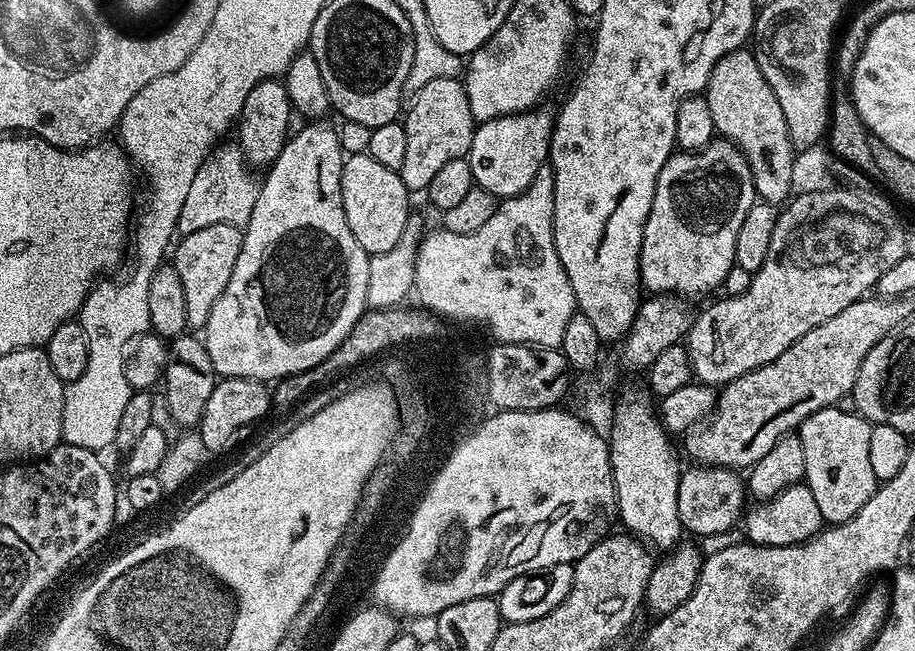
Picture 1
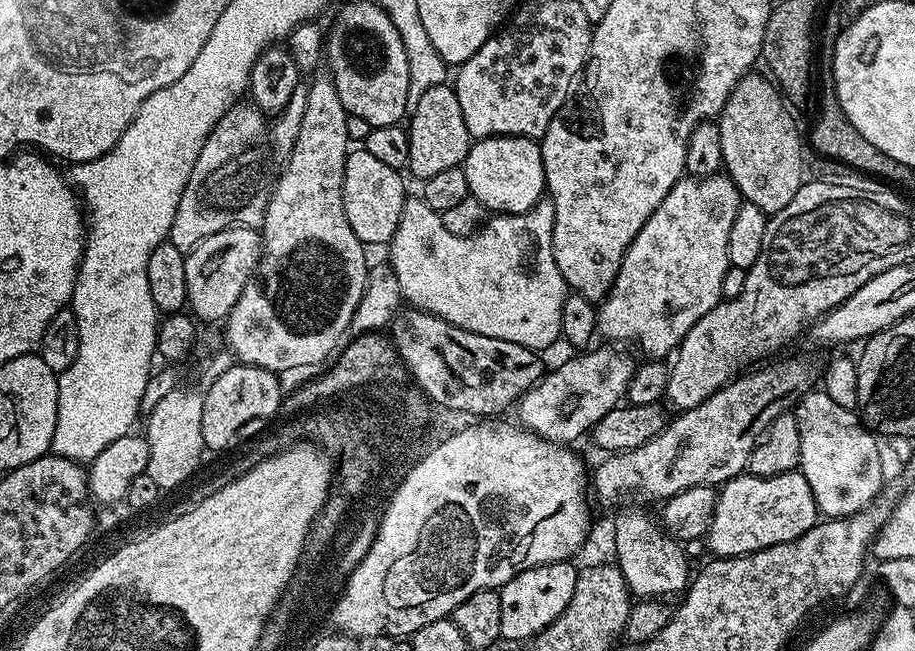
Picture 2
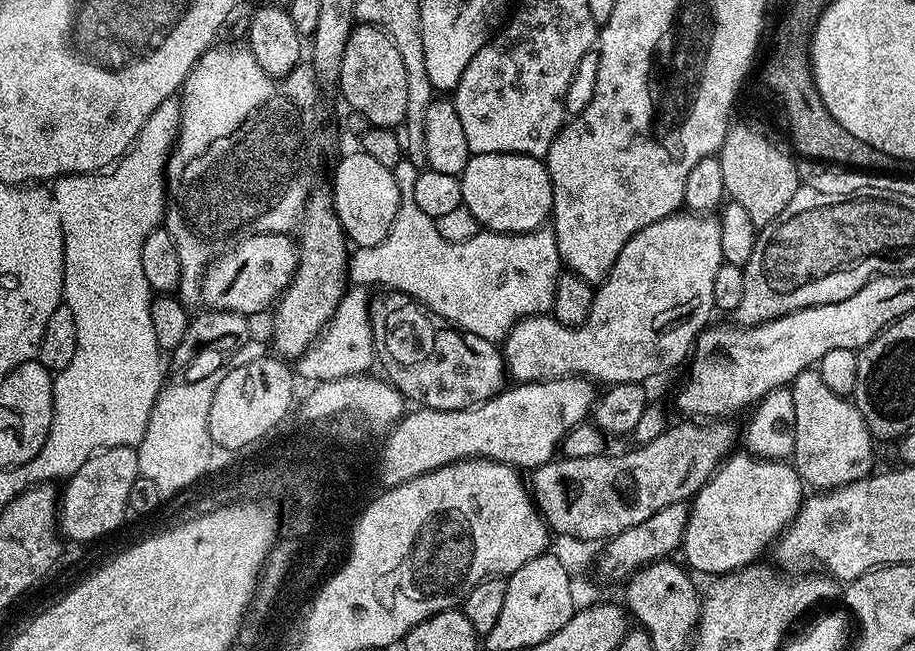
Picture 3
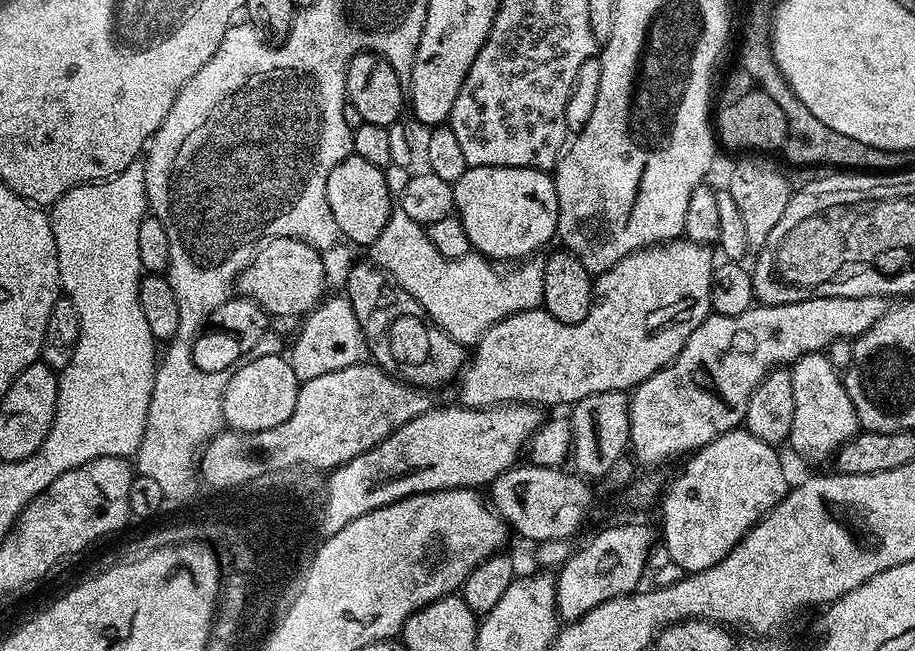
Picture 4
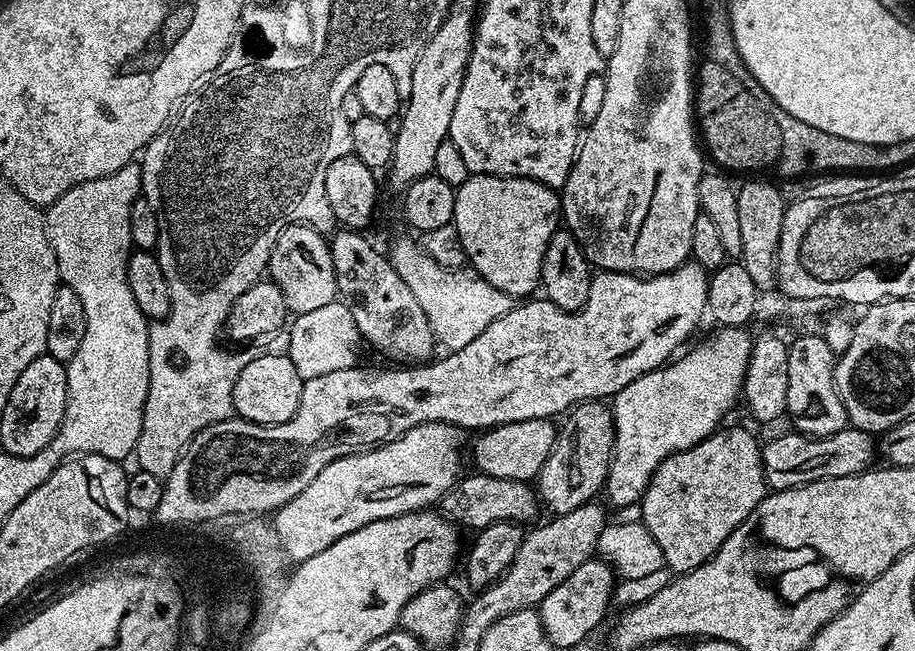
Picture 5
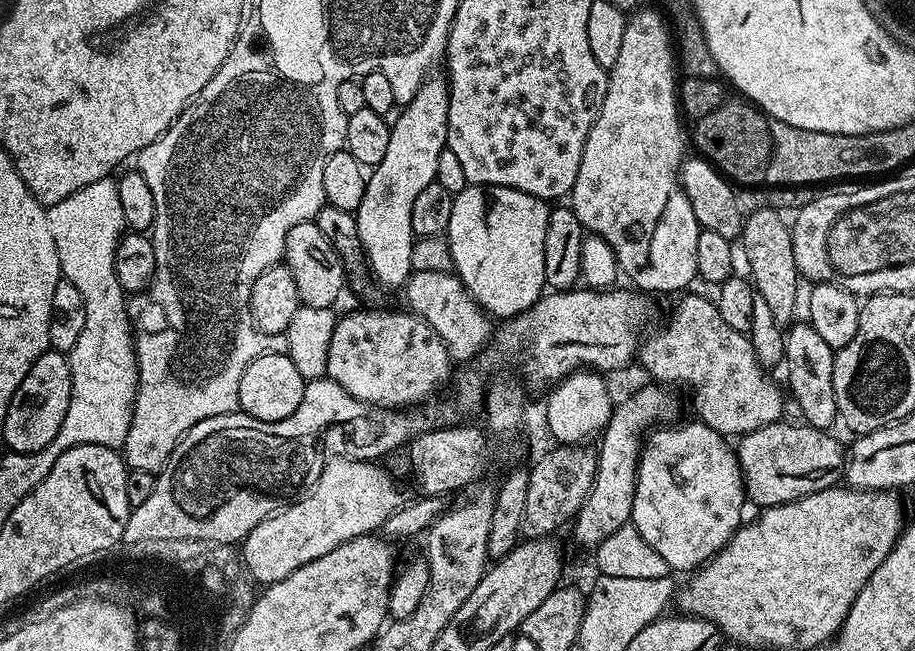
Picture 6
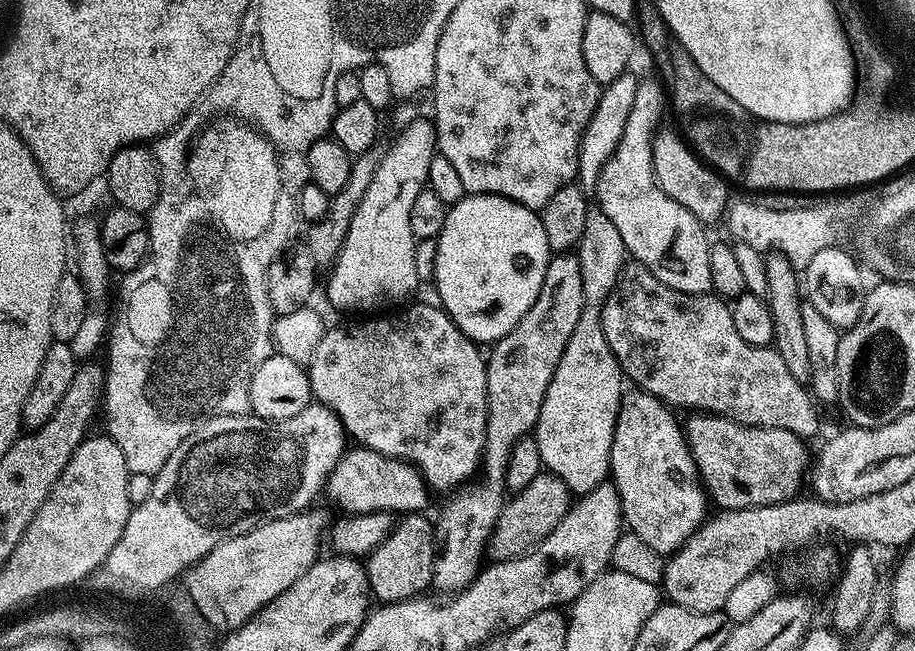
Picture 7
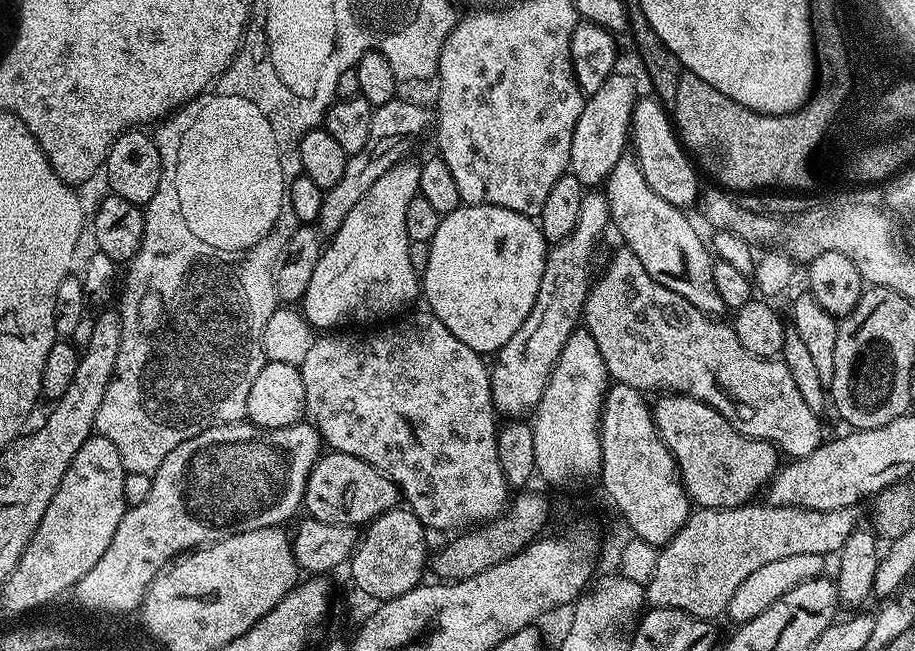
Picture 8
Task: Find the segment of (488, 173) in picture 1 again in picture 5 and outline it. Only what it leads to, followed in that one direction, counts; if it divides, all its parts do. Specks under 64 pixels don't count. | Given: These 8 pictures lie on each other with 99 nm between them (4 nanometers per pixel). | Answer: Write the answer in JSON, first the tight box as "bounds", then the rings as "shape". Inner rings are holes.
{"bounds":[452,175,562,298],"shape":[[[469,175],[466,182],[462,182],[456,189],[456,201],[454,202],[454,214],[452,215],[452,223],[458,230],[458,238],[462,238],[462,246],[468,255],[468,264],[471,271],[477,272],[486,282],[490,282],[490,286],[494,286],[498,290],[502,290],[506,295],[513,298],[528,298],[533,295],[532,291],[537,291],[540,283],[540,271],[542,270],[542,258],[546,254],[546,246],[550,242],[550,238],[562,224],[562,213],[560,211],[560,197],[557,189],[548,188],[542,182],[534,182],[530,178],[522,178],[521,176],[477,176]]]}

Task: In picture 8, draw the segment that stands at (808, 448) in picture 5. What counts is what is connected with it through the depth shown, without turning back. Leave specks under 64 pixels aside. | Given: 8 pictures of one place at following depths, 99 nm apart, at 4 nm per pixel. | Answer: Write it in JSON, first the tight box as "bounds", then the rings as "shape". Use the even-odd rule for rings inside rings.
{"bounds":[651,394,780,508],"shape":[[[660,394],[655,400],[651,405],[652,421],[674,458],[689,501],[696,508],[737,508],[755,501],[759,497],[756,495],[761,495],[780,471],[779,448],[742,434],[718,410],[692,396]]]}

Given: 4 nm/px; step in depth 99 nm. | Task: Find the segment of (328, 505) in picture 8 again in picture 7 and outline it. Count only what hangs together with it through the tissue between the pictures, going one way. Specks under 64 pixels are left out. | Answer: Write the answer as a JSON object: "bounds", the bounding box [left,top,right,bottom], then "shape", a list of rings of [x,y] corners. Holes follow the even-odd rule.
{"bounds":[326,446,430,514],"shape":[[[352,446],[345,451],[341,456],[340,461],[334,466],[334,470],[328,476],[328,483],[326,485],[326,492],[329,492],[331,498],[342,508],[346,508],[347,513],[355,514],[358,512],[390,512],[393,514],[420,514],[425,511],[424,507],[428,504],[428,492],[430,493],[429,485],[426,483],[424,473],[413,463],[394,456],[387,456],[381,452],[375,452],[363,446]]]}

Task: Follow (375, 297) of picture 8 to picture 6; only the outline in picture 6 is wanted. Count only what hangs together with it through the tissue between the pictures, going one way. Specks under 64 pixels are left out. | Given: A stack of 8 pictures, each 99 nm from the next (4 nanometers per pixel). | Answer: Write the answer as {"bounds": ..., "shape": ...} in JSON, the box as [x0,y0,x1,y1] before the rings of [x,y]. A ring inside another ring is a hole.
{"bounds":[355,75,450,288],"shape":[[[429,75],[408,104],[399,109],[400,117],[390,124],[390,142],[386,158],[371,169],[364,185],[362,202],[355,210],[360,250],[369,273],[388,288],[407,285],[412,275],[412,227],[410,206],[414,198],[436,179],[438,154],[448,147],[450,94],[443,75]]]}

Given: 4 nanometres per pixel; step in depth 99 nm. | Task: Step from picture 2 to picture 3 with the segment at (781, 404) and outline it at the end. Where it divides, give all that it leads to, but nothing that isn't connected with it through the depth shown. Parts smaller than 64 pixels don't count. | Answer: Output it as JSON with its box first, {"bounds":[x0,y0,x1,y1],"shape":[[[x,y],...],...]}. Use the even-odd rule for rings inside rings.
{"bounds":[530,422,738,542],"shape":[[[684,422],[688,424],[673,423],[665,432],[658,434],[658,438],[654,438],[654,442],[646,442],[639,446],[629,447],[629,452],[624,452],[621,456],[611,456],[605,454],[602,456],[591,456],[590,458],[553,458],[542,467],[535,469],[530,476],[530,492],[534,497],[534,503],[543,517],[545,524],[553,533],[564,533],[566,535],[574,535],[575,538],[582,540],[591,540],[593,542],[607,542],[613,536],[622,534],[622,530],[630,530],[630,526],[638,526],[638,522],[646,522],[646,518],[650,518],[650,514],[658,514],[658,510],[662,510],[662,506],[670,506],[671,504],[682,504],[691,501],[700,487],[716,473],[717,468],[724,463],[726,457],[733,451],[732,443],[738,440],[738,432],[728,425],[728,422]]]}

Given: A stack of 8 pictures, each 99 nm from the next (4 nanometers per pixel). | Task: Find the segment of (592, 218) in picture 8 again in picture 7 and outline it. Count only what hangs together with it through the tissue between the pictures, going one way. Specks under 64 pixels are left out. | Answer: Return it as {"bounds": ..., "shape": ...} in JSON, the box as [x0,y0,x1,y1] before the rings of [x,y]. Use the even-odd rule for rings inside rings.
{"bounds":[432,255,582,594],"shape":[[[557,255],[549,259],[546,278],[542,278],[542,290],[538,298],[534,298],[534,306],[522,314],[518,326],[514,326],[510,334],[491,345],[492,353],[486,356],[488,417],[484,430],[484,448],[480,451],[475,475],[445,499],[449,500],[445,502],[440,517],[435,517],[432,529],[433,589],[459,594],[469,588],[482,571],[488,541],[492,538],[492,531],[506,503],[504,483],[510,450],[514,450],[517,442],[535,429],[547,387],[578,325],[582,306],[582,282],[575,255]]]}

